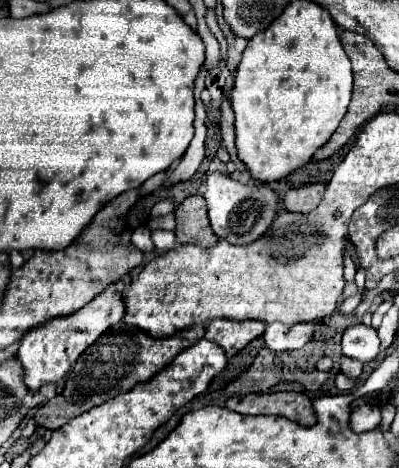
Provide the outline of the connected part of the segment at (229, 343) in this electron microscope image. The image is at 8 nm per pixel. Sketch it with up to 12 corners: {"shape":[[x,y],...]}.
{"shape":[[213,319],[205,337],[231,357],[263,335],[263,321]]}

